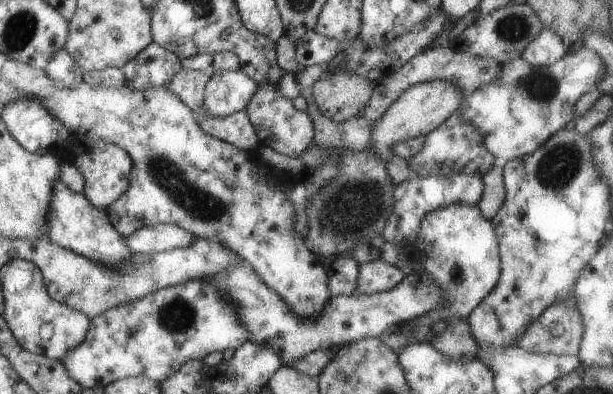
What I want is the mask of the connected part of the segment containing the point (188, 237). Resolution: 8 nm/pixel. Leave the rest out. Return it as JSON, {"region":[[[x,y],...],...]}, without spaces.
{"region":[[[159,223],[136,230],[126,238],[127,246],[134,253],[162,253],[171,249],[191,246],[196,236],[180,226]]]}

